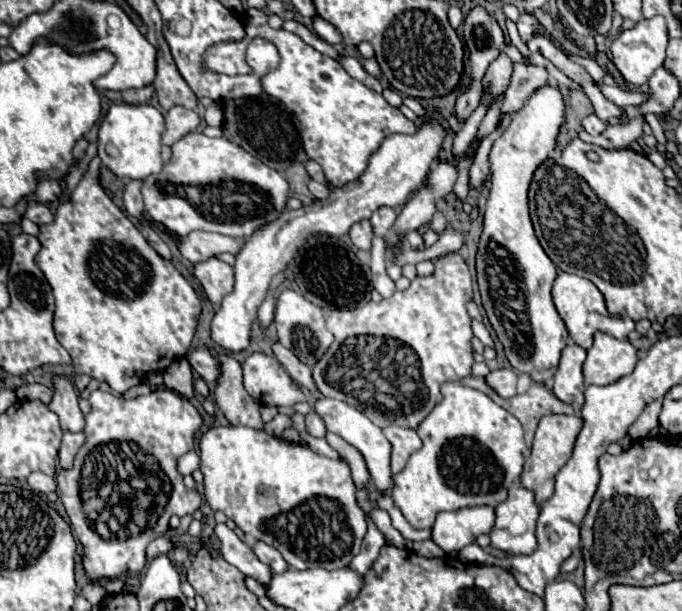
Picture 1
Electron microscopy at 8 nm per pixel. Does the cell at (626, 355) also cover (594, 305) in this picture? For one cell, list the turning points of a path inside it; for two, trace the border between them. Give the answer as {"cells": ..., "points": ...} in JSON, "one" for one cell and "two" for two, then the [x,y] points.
{"cells":"two","points":[[586,351],[592,346],[594,335],[598,331],[605,332],[605,334],[610,334],[611,336],[614,336],[618,339],[628,339]]}

